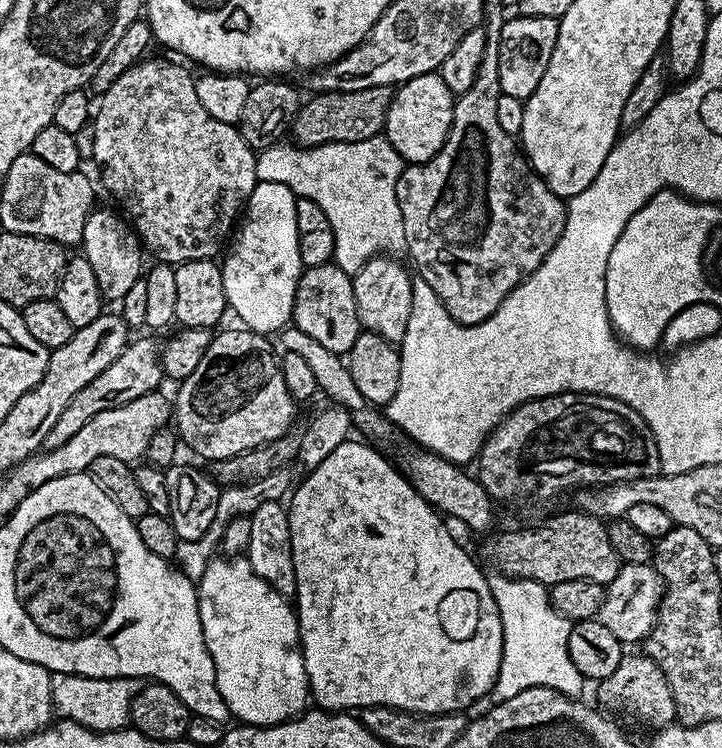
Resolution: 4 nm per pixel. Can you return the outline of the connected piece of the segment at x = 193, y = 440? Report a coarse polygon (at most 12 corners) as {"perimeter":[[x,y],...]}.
{"perimeter":[[213,335],[175,431],[205,462],[293,431],[266,337]]}

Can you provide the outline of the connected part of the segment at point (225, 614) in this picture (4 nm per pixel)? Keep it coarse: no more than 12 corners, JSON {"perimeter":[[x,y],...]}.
{"perimeter":[[247,555],[196,590],[218,694],[241,725],[309,707],[289,597]]}

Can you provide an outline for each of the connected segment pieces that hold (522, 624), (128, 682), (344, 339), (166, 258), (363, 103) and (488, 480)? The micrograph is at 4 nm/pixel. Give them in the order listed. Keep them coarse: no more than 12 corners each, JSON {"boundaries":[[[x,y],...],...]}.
{"boundaries":[[[498,571],[501,704],[531,688],[579,697],[573,621],[549,589]],[[57,672],[57,717],[92,732],[129,727],[141,681]],[[300,273],[291,323],[346,354],[362,331],[352,276]],[[141,60],[102,93],[92,160],[173,266],[229,239],[257,182],[196,76]],[[393,89],[318,92],[290,125],[299,147],[381,135]],[[618,398],[520,404],[480,448],[493,501],[661,475]]]}

